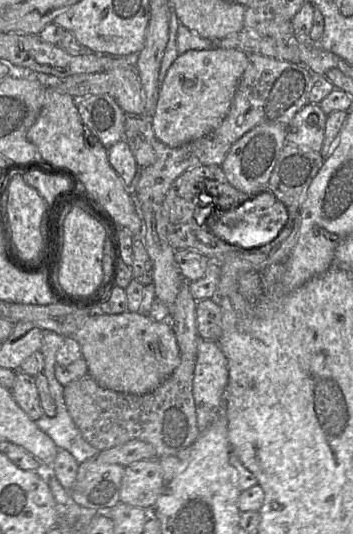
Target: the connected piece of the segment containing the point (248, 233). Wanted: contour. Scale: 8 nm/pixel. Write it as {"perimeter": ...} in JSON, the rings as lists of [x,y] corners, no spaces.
{"perimeter":[[[265,189],[232,210],[211,215],[207,219],[207,225],[210,230],[222,230],[222,233],[231,233],[230,235],[215,236],[245,249],[260,247],[271,242],[279,235],[288,217],[287,207],[272,192]]]}

